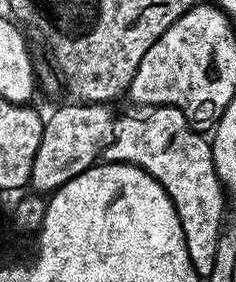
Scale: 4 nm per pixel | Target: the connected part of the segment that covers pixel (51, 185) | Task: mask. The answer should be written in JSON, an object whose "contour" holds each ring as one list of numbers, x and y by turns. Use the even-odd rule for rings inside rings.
{"contour":[[72,104,60,106,44,118,42,140,34,152,30,186,41,195,51,195,62,184,74,180,82,172,101,161,104,150,116,135,117,119,112,118,113,107,108,104]]}

